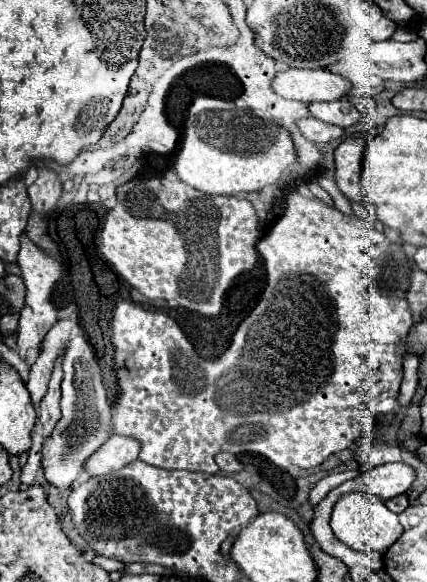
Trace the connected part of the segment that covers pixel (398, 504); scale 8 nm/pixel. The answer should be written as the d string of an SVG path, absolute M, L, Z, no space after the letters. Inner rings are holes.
M403 493L403 495L397 495L395 499L385 501L385 505L387 505L387 509L393 509L395 513L401 513L401 511L407 509L407 505L409 505L409 497L407 497L407 493Z

